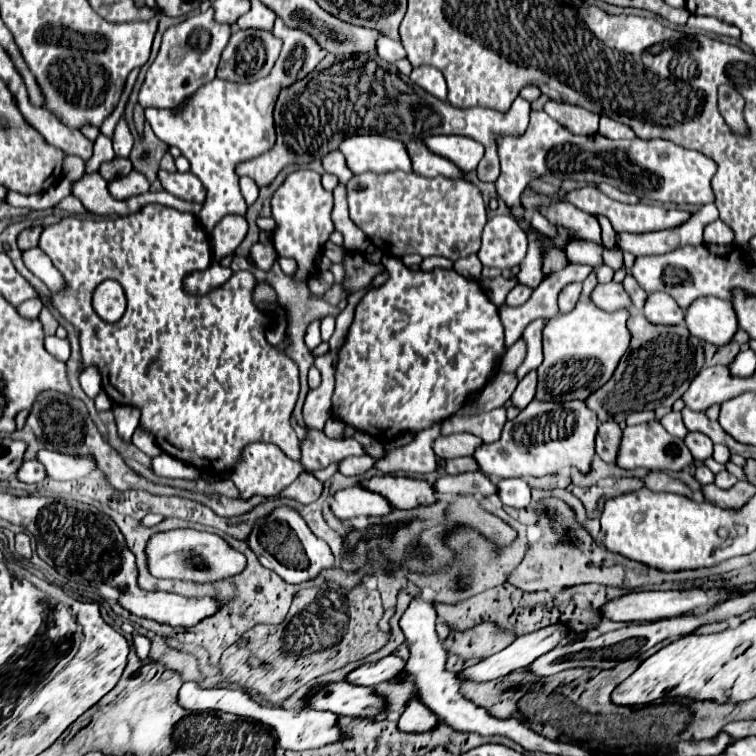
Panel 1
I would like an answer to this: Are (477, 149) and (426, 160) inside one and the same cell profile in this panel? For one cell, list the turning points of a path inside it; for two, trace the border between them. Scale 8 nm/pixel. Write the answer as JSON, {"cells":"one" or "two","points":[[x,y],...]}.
{"cells":"two","points":[[424,141],[425,146],[431,152],[450,160],[459,170],[462,170],[464,175]]}

